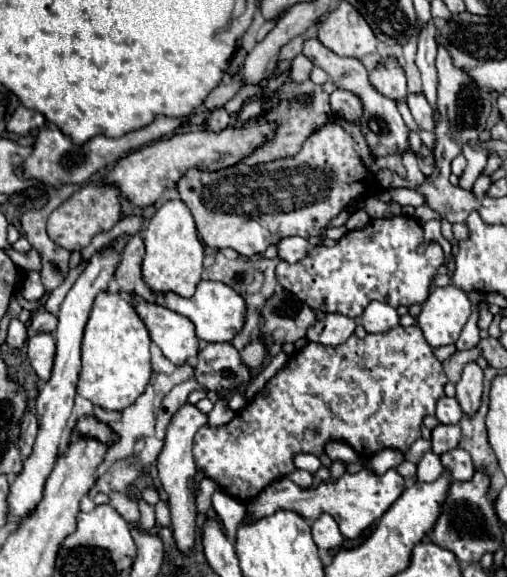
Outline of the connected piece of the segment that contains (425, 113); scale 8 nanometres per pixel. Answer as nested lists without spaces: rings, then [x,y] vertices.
[[[410,93],[410,95],[408,95],[408,107],[410,107],[412,117],[414,117],[414,121],[418,123],[420,131],[432,131],[432,129],[434,129],[432,107],[428,105],[424,93]]]

